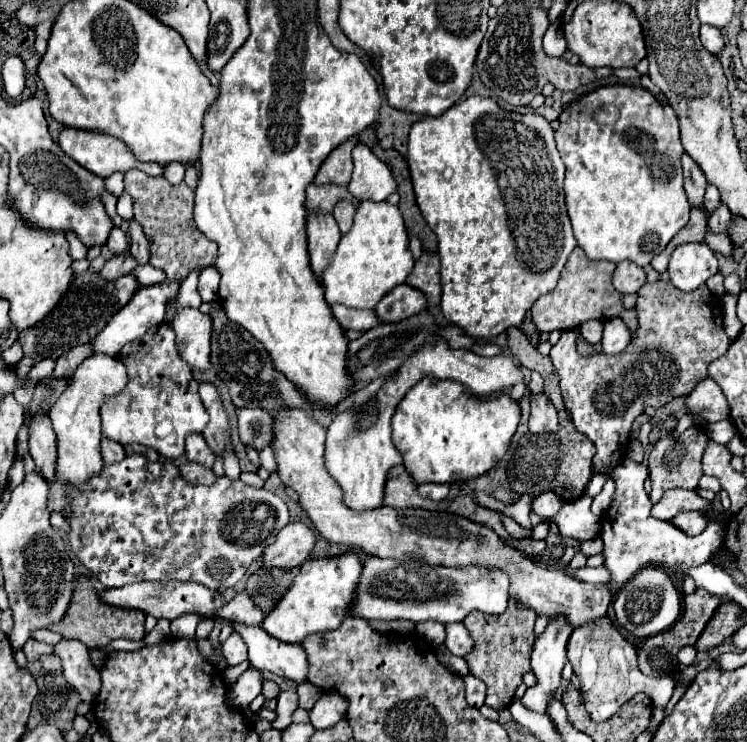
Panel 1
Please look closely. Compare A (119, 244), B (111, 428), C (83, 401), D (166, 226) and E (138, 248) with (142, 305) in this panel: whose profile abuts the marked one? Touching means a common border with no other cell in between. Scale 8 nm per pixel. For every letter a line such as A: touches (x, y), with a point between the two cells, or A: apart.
A: apart
B: touches (140, 337)
C: touches (105, 353)
D: touches (173, 280)
E: apart

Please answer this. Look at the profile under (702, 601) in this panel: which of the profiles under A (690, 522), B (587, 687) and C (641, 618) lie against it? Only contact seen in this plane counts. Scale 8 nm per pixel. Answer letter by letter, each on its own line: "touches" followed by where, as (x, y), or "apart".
A: apart
B: touches (643, 672)
C: touches (671, 624)

